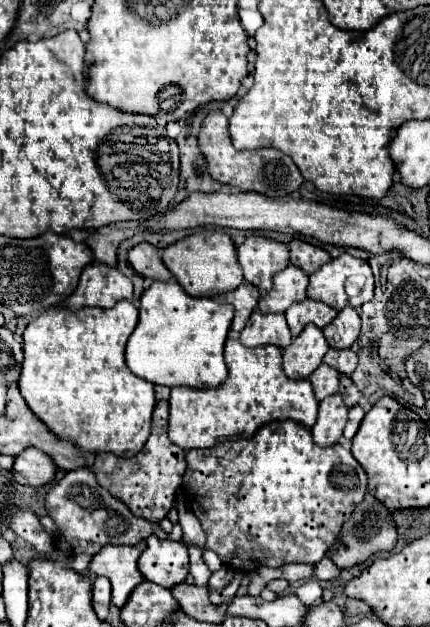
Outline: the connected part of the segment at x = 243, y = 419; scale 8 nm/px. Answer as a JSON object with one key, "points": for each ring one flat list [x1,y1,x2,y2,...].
{"points":[[239,340,225,342,225,362,229,368,229,378,211,390,193,390,179,386,171,390,169,398,169,440,183,450,209,448,221,436,243,434,243,438,253,436,263,424,275,420,297,420,305,426,313,426,317,420,319,402,315,398,313,386,307,378,291,380,281,368,281,348,273,344,247,348]]}

